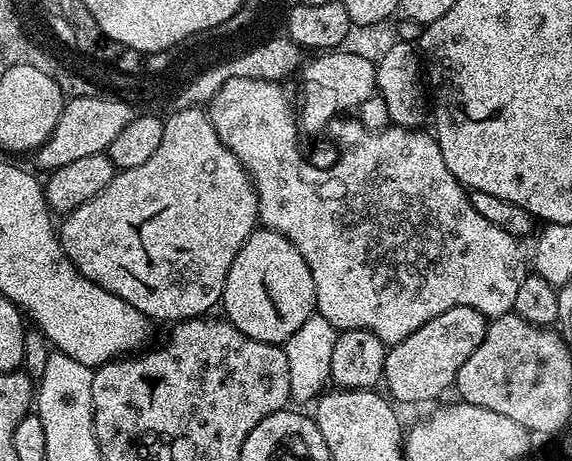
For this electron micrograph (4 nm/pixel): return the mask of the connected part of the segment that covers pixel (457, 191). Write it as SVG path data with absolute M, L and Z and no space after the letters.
M234 78L223 85L220 90L211 97L209 105L206 107L207 118L213 124L213 128L217 132L217 136L227 145L229 152L233 152L233 156L237 156L237 160L247 169L247 175L251 181L255 183L255 191L257 192L257 200L259 201L259 222L266 229L276 230L281 232L281 236L285 236L297 248L297 252L301 252L301 256L305 256L305 264L309 264L309 272L313 272L313 284L315 285L315 308L318 314L325 320L329 320L329 324L333 324L336 330L342 332L344 330L368 330L373 332L373 336L377 336L388 347L397 345L401 340L405 340L405 336L413 336L413 332L417 332L417 328L421 328L421 324L429 324L429 320L433 320L433 316L441 316L441 312L449 312L449 308L457 308L464 306L465 308L477 308L477 312L481 312L488 320L499 318L502 314L510 314L515 309L515 301L517 300L517 292L521 288L521 280L525 280L529 273L529 262L523 259L523 250L519 247L520 239L511 235L507 231L503 231L497 224L491 224L489 220L485 220L481 213L473 208L468 198L468 191L460 182L453 176L453 172L449 172L449 168L445 168L445 160L441 156L441 148L437 144L434 133L428 132L423 128L408 128L405 126L396 126L394 124L387 127L381 132L369 132L369 128L365 128L359 121L351 116L343 116L338 120L332 121L329 127L330 137L333 139L336 146L339 147L339 159L328 170L322 170L316 166L312 166L310 161L299 151L299 142L297 140L297 110L291 107L291 98L287 95L286 85L270 82L269 80L249 80L248 78Z

